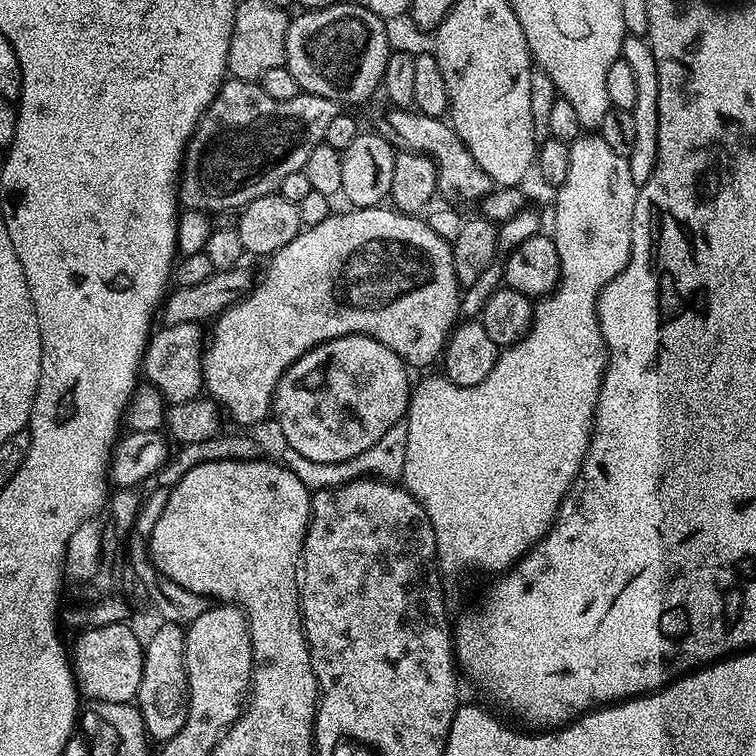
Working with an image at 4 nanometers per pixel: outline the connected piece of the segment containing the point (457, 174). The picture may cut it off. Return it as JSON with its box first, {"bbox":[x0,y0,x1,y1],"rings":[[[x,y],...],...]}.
{"bbox":[374,107,494,202],"rings":[[[389,107],[387,111],[377,118],[374,131],[382,138],[386,138],[393,149],[420,152],[424,156],[429,156],[436,163],[436,187],[441,197],[476,202],[493,191],[494,185],[486,170],[482,170],[478,162],[474,162],[470,150],[466,150],[462,138],[458,138],[458,134],[447,119],[428,117],[420,111],[407,108]]]}

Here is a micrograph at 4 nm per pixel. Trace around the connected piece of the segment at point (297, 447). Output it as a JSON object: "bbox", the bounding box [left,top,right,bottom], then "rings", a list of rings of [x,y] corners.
{"bbox":[272,335,360,462],"rings":[[[343,335],[342,338],[330,339],[326,343],[310,349],[302,358],[296,360],[284,372],[275,388],[275,394],[272,397],[272,416],[280,428],[286,445],[291,451],[302,454],[304,458],[313,459],[314,462],[340,462],[352,458],[352,452],[360,454],[360,416],[352,416],[352,404],[360,404],[360,335]]]}

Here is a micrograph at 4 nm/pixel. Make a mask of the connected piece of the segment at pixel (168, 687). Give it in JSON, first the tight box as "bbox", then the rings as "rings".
{"bbox":[135,623,188,742],"rings":[[[157,623],[157,628],[143,641],[142,682],[138,686],[135,705],[140,709],[149,737],[167,742],[182,730],[188,717],[188,671],[184,665],[186,628],[184,624]]]}

